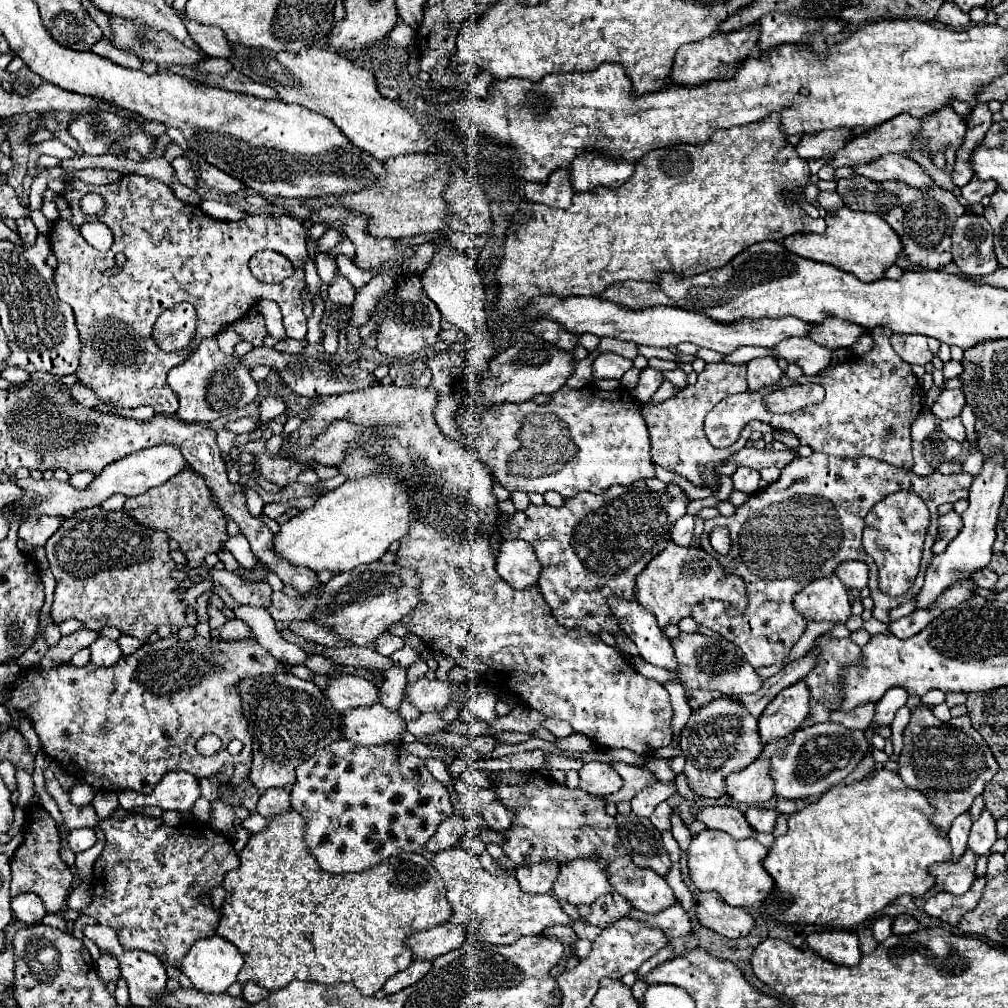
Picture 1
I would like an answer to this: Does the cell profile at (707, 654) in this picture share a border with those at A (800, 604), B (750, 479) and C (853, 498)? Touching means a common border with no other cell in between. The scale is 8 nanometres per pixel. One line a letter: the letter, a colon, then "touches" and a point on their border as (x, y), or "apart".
A: apart
B: apart
C: touches (741, 650)

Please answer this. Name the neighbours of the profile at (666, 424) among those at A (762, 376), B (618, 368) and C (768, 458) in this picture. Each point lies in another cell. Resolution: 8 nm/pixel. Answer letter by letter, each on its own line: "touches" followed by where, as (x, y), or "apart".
A: touches (746, 378)
B: apart
C: touches (724, 460)

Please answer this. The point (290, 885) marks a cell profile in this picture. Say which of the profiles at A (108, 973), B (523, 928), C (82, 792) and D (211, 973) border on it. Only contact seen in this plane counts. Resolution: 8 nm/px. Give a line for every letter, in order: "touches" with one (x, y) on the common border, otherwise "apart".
A: apart
B: touches (445, 891)
C: apart
D: touches (236, 949)

